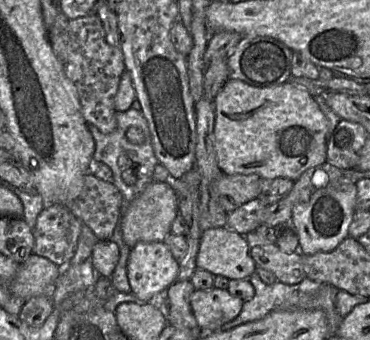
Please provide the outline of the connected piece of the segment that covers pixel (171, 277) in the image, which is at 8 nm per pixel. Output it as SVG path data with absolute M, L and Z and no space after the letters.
M138 242L127 261L131 293L139 302L159 300L177 280L179 264L164 242Z

